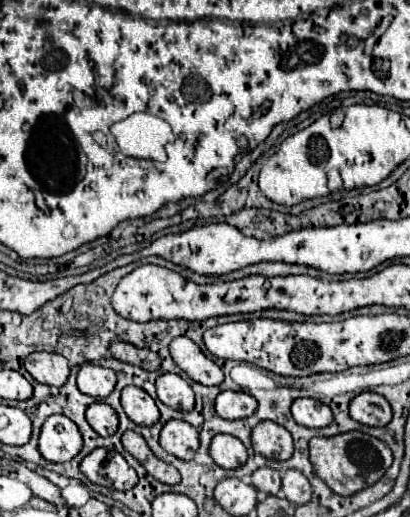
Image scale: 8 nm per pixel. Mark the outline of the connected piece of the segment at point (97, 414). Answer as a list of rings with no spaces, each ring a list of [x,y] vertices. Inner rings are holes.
[[[93,402],[87,408],[87,422],[89,426],[99,434],[99,436],[111,436],[115,434],[119,420],[117,420],[117,412],[105,404],[105,402]]]

